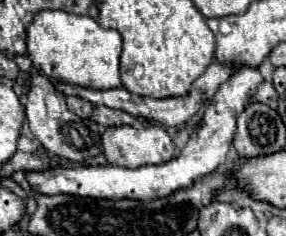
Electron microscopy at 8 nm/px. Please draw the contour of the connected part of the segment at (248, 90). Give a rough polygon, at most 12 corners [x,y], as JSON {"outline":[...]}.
{"outline":[[241,65],[185,149],[157,167],[27,173],[45,195],[161,199],[219,169],[263,83]]}

